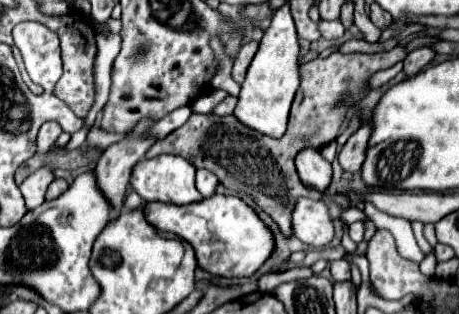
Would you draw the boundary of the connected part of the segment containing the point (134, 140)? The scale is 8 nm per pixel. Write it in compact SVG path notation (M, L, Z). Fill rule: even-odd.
M143 119L123 141L111 145L101 155L101 159L95 167L99 191L103 191L103 195L107 195L109 203L113 205L111 207L111 221L117 219L117 215L121 213L123 197L125 197L129 177L131 177L131 169L135 167L135 163L139 159L143 159L147 149L155 143L153 139L141 139L143 131L149 125L153 125L153 121Z

